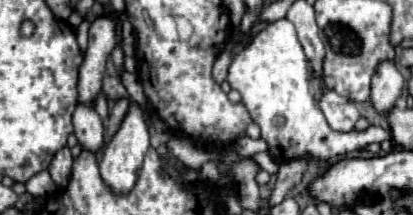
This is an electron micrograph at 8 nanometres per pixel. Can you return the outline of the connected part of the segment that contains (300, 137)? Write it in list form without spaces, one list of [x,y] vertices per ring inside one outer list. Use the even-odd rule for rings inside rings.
[[[286,18],[268,24],[268,28],[264,28],[250,46],[234,56],[228,70],[228,82],[240,92],[244,106],[248,108],[252,120],[260,126],[262,138],[268,142],[270,154],[276,158],[276,162],[286,162],[302,154],[328,160],[332,156],[358,150],[364,144],[390,138],[390,134],[380,126],[368,126],[366,130],[350,130],[340,134],[326,124],[326,118],[322,116],[322,110],[310,92],[306,54],[296,36],[294,24],[290,24]]]

